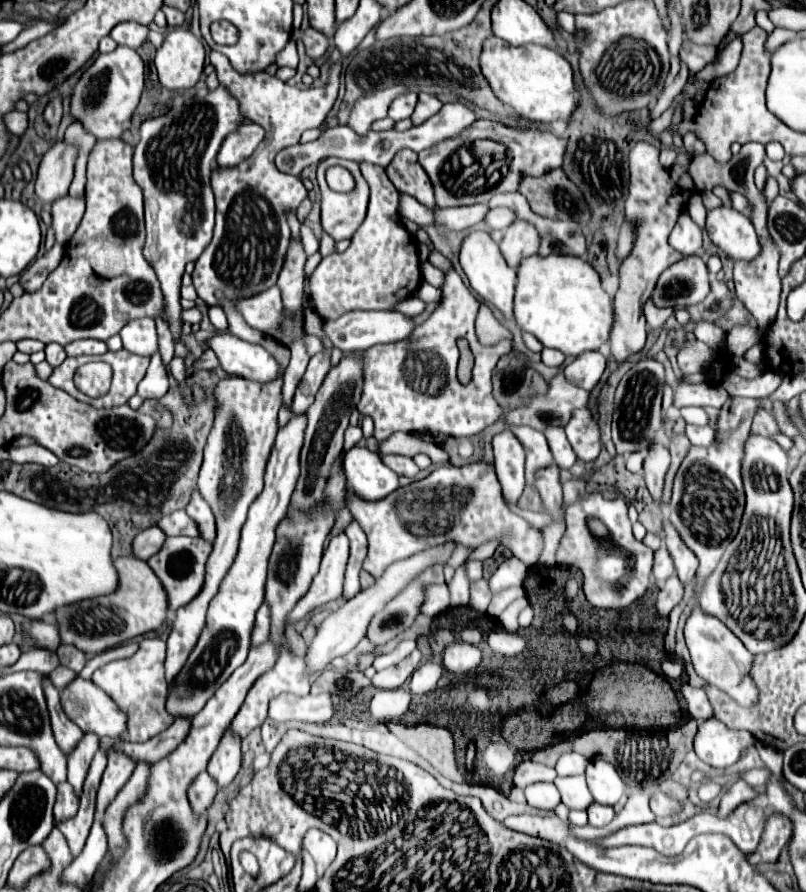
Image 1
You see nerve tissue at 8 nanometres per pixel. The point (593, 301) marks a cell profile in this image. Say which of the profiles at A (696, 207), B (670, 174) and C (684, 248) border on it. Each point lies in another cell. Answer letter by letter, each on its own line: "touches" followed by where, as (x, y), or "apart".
A: apart
B: touches (614, 321)
C: apart

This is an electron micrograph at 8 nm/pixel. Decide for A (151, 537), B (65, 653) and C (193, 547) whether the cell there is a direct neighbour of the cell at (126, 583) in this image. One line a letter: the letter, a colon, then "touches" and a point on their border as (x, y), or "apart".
A: touches (140, 559)
B: touches (76, 647)
C: touches (161, 585)

